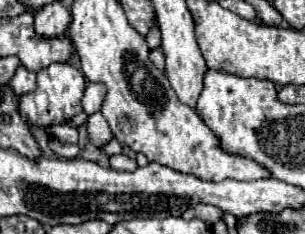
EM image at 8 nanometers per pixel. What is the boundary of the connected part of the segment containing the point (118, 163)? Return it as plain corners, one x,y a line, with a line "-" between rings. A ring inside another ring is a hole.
114,155
114,157
110,157
110,165
116,171
134,171
136,169
136,161
126,157
126,155

